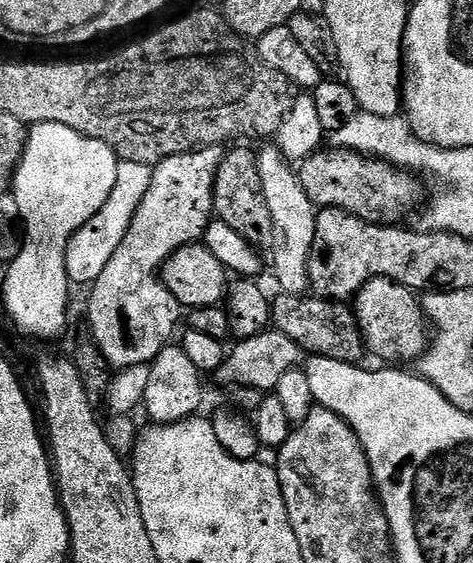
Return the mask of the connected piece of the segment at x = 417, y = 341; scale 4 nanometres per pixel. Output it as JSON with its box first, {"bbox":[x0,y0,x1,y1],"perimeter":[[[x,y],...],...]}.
{"bbox":[354,278,430,364],"perimeter":[[[371,278],[356,294],[354,311],[357,323],[360,326],[361,336],[369,355],[381,358],[384,364],[415,363],[423,358],[424,351],[430,345],[430,323],[424,313],[424,307],[417,291],[409,290],[407,286],[398,284],[389,278]]]}

